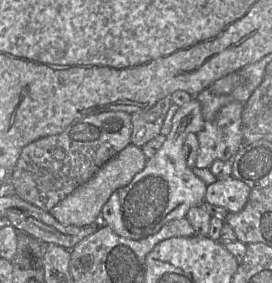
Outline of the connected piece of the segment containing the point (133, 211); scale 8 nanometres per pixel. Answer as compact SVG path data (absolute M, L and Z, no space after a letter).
M196 98L179 107L161 148L127 186L111 194L102 207L99 222L121 237L140 240L157 233L170 221L185 217L191 207L204 203L208 185L186 164L182 150L187 135L199 133L204 123L201 104Z

